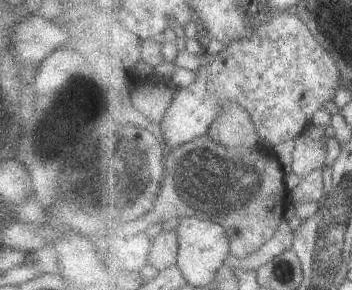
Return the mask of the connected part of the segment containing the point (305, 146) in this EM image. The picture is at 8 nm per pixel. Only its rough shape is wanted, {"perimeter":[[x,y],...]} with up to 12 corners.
{"perimeter":[[305,132],[295,137],[300,178],[327,166],[328,146]]}

